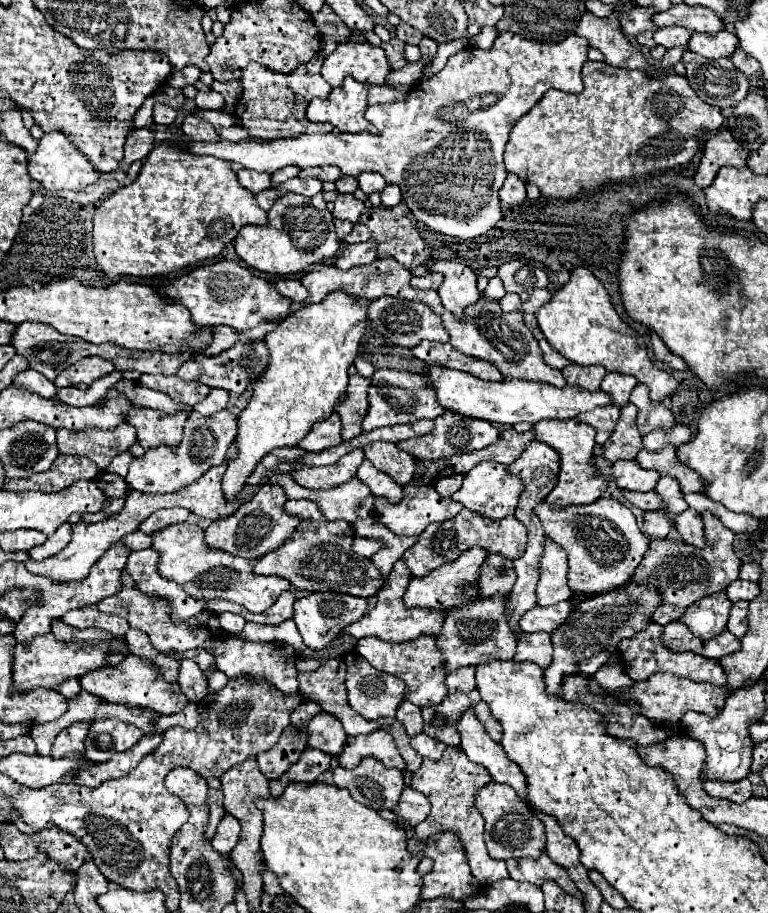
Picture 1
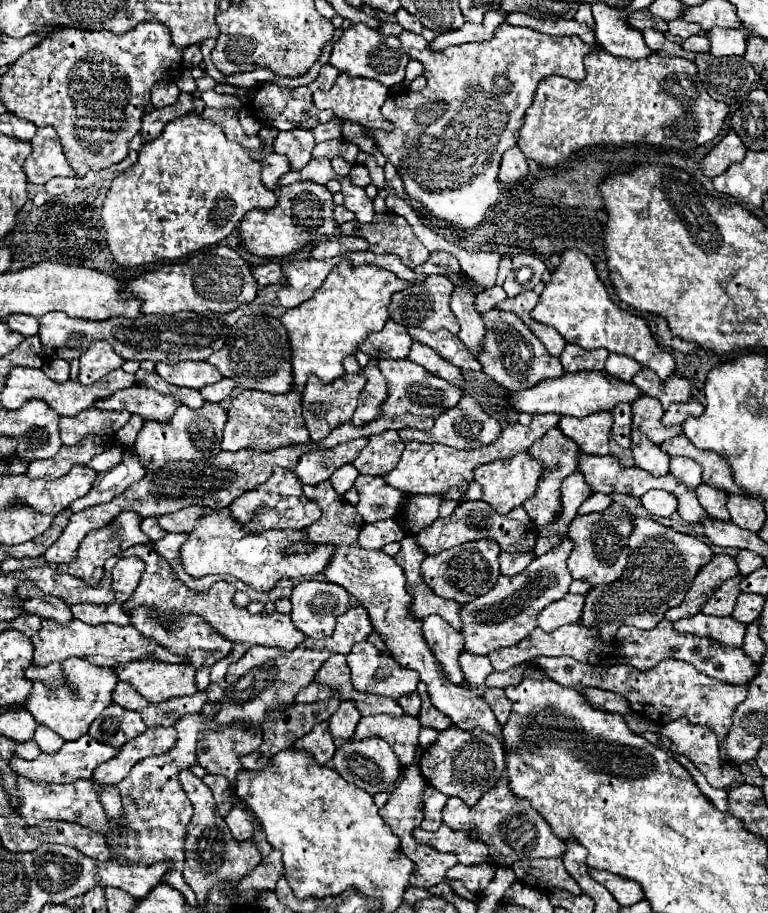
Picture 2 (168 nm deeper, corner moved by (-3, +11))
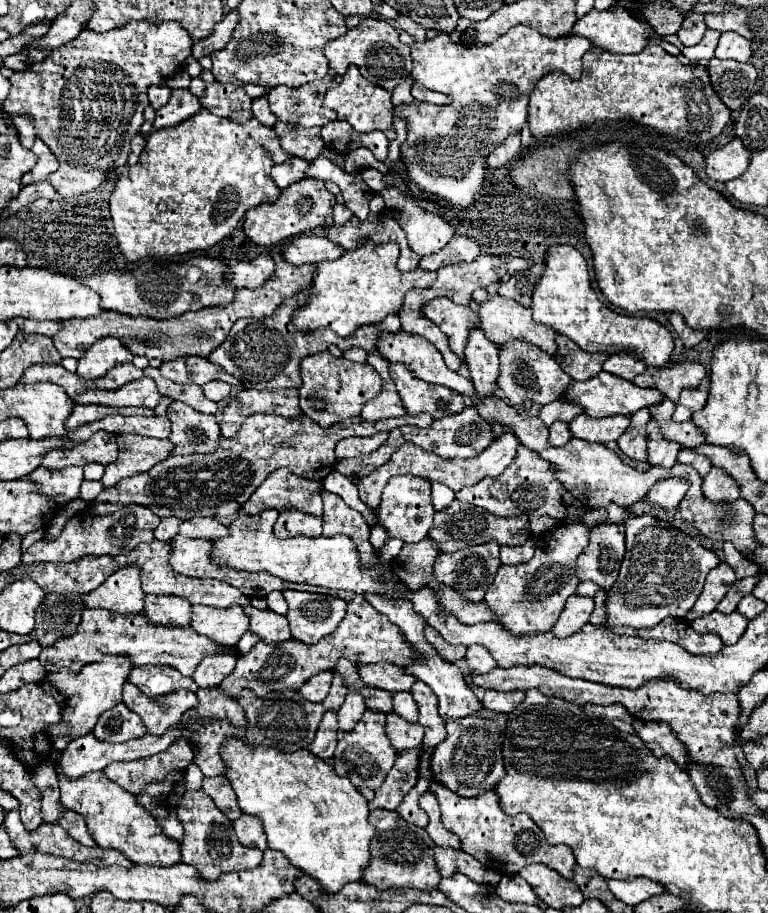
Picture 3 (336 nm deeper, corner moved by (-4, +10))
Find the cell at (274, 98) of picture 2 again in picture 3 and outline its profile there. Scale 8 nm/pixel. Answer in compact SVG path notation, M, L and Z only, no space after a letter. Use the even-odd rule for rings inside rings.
M333 70L321 80L305 84L301 88L277 86L269 90L271 112L283 122L297 122L305 128L325 126L337 118L333 110L323 108L323 98L329 88L335 88L341 82L341 76Z

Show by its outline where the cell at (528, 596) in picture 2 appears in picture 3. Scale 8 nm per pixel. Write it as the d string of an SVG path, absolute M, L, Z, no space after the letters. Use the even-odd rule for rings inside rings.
M559 524L545 534L537 544L535 556L519 566L499 566L497 580L489 586L485 602L499 616L499 622L513 634L547 632L559 620L569 596L575 594L579 578L575 572L577 556L587 548L589 528L585 524Z

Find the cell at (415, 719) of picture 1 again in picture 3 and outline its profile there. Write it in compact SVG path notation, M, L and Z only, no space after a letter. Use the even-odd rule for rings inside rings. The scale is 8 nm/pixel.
M409 692L393 694L393 712L405 718L407 722L417 722L417 704Z

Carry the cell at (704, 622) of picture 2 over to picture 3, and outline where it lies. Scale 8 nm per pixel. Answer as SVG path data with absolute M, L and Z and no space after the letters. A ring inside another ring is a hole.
M711 612L703 618L693 620L691 628L699 634L707 634L707 632L717 634L723 640L723 644L735 644L743 636L747 622L749 620L745 616L741 616L739 612L731 612L731 614Z

